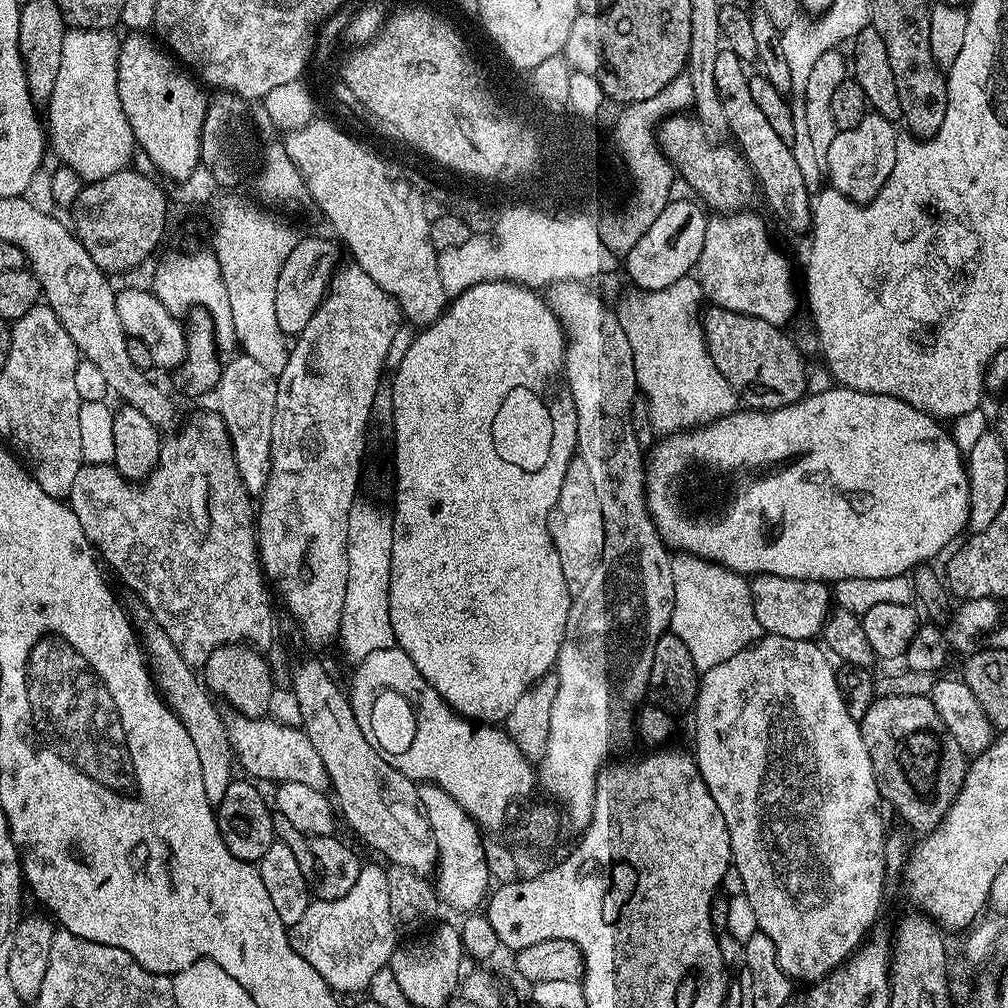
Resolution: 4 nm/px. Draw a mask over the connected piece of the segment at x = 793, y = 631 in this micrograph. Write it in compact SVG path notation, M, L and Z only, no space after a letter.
M760 575L750 582L753 610L765 633L799 641L815 639L822 631L832 608L831 589L819 580Z

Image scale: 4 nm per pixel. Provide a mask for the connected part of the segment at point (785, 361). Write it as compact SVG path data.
M711 305L705 309L701 324L708 354L715 368L753 411L772 411L794 404L807 395L808 367L791 338L779 325L750 315Z

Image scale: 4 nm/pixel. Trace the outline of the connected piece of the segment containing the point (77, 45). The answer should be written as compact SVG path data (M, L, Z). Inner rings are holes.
M74 28L65 31L62 38L62 62L58 65L58 78L54 81L54 90L46 101L46 136L50 141L50 152L60 159L65 168L77 173L81 181L91 182L110 178L110 174L121 172L133 162L132 151L138 145L130 130L130 122L122 110L122 98L118 98L118 54L121 37L115 31L99 28Z

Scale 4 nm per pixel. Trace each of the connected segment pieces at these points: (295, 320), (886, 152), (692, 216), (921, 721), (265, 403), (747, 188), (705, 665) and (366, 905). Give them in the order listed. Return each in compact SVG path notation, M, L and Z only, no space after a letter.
M308 236L297 239L294 250L282 262L282 270L278 274L278 288L274 302L274 314L278 318L278 326L283 330L285 337L295 338L310 322L314 310L324 301L332 283L332 277L337 271L335 239L327 240L324 236Z
M869 114L862 118L862 122L858 122L858 126L839 129L823 164L827 183L861 206L873 200L882 186L888 184L890 174L894 172L898 139L896 127L893 121L884 116Z
M669 199L662 214L654 218L650 230L646 230L646 234L642 234L642 238L638 238L636 245L626 254L628 276L636 283L633 285L637 289L655 290L674 286L674 282L678 282L695 269L702 254L702 242L706 240L709 217L704 216L705 209L695 199L676 199Z
M928 696L877 698L858 723L883 803L887 807L889 804L913 833L923 833L924 816L908 800L915 798L916 788L927 786L928 780L924 777L927 772L936 776L948 764L948 789L944 792L943 803L952 804L954 798L958 798L958 790L962 790L964 775L968 772L969 761L962 746L954 742L954 734L946 730Z
M236 354L229 360L232 361L229 364L227 361L220 369L220 380L214 389L214 408L224 420L244 489L250 494L260 494L272 465L270 438L274 430L277 377L266 374L266 369L249 356Z
M677 114L667 117L659 129L658 143L679 179L681 176L709 209L740 210L749 205L750 196L757 195L758 185L752 175L752 167L740 155L740 149L731 143L714 142L695 115Z
M680 554L672 561L674 574L674 610L670 630L682 642L686 642L686 650L690 650L690 658L694 658L697 673L709 672L718 662L726 662L726 658L734 658L740 644L732 644L732 620L728 620L728 580L716 580L716 564L709 560L699 560L697 556Z
M365 863L358 874L358 882L354 882L354 887L350 889L350 894L346 894L337 900L313 899L308 905L306 914L302 914L302 919L297 924L291 925L290 939L292 948L318 974L322 974L324 981L330 985L337 993L360 992L369 987L374 978L383 968L389 967L392 951L398 946L398 929L390 914L390 886L388 885L387 871L376 864Z

